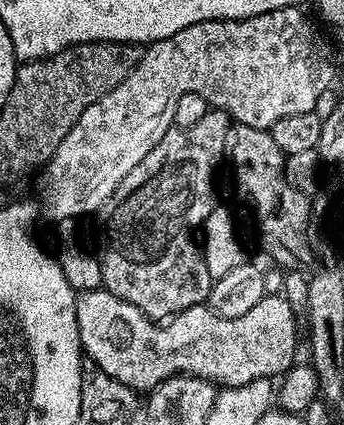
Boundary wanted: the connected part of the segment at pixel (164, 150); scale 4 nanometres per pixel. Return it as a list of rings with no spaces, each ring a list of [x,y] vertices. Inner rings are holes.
[[[221,108],[207,109],[206,114],[197,124],[192,124],[192,128],[180,128],[174,126],[163,136],[160,144],[156,144],[156,148],[152,148],[152,152],[148,152],[148,156],[144,156],[144,160],[140,160],[140,164],[136,164],[136,168],[132,168],[132,172],[128,172],[128,176],[124,176],[124,180],[120,180],[120,184],[116,188],[116,192],[112,192],[112,196],[97,211],[98,218],[98,238],[102,243],[96,246],[96,253],[100,260],[100,268],[102,269],[102,285],[108,292],[112,292],[120,300],[128,300],[128,304],[136,304],[147,314],[149,318],[155,320],[169,320],[180,312],[184,312],[193,306],[201,306],[209,299],[212,279],[208,268],[206,267],[206,258],[202,255],[202,246],[194,239],[194,229],[201,227],[205,223],[206,218],[214,211],[216,199],[214,199],[214,173],[218,170],[218,165],[224,162],[224,155],[228,150],[226,137],[230,131],[232,119],[225,110]]]

